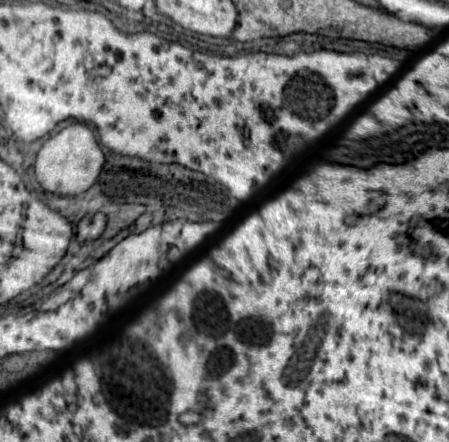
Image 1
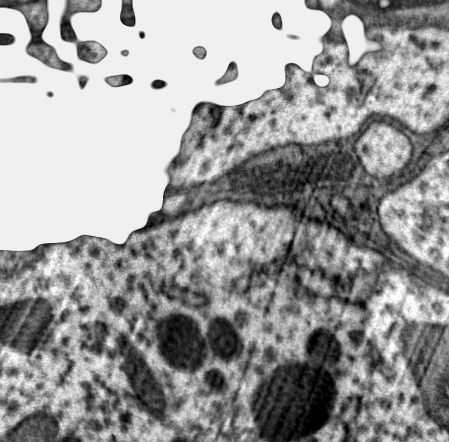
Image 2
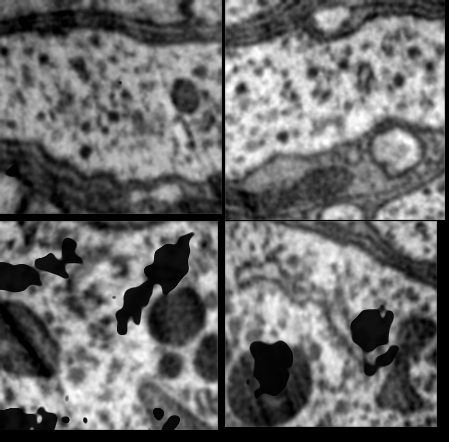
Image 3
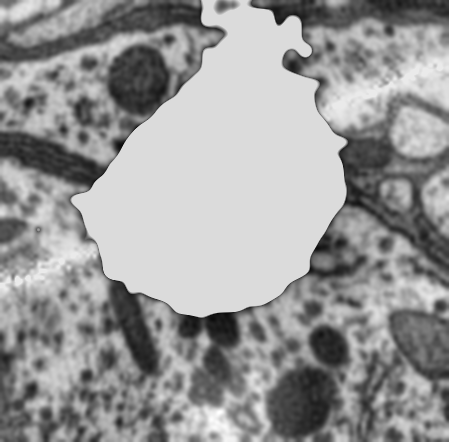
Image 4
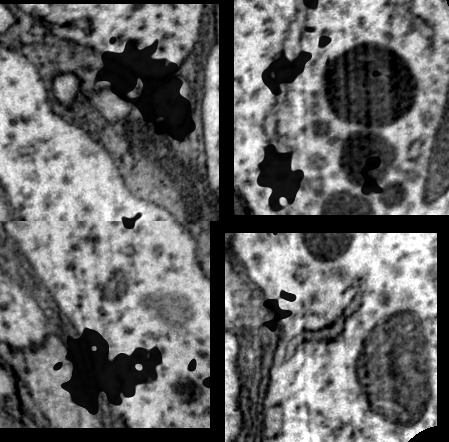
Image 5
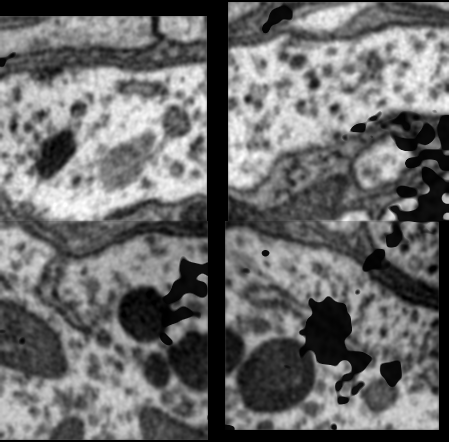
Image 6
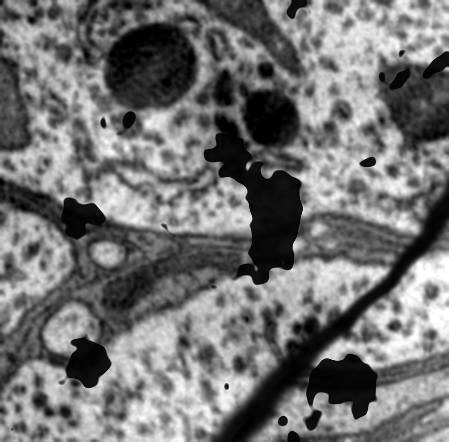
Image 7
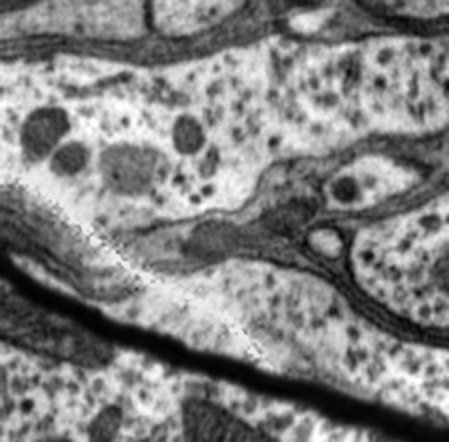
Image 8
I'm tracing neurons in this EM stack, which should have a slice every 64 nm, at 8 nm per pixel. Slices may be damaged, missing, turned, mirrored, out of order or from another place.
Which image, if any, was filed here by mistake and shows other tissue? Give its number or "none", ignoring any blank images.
none

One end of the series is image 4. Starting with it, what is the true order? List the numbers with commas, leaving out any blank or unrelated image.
4, 1, 2, 7, 3, 5, 6, 8

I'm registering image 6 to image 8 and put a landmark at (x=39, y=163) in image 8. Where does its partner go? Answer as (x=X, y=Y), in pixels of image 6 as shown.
(x=45, y=186)

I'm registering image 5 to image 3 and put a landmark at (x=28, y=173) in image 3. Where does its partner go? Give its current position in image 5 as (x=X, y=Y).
(x=249, y=440)

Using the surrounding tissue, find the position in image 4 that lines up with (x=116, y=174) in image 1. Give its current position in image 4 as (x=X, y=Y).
(x=375, y=148)

